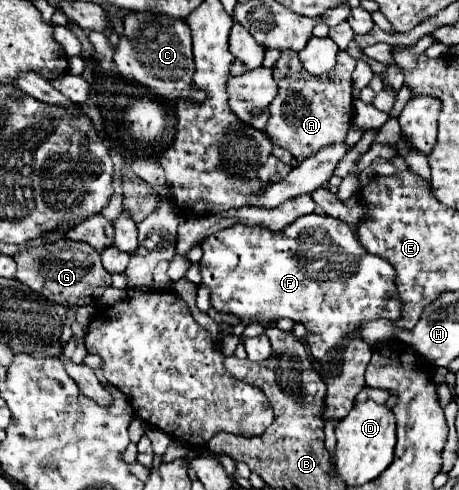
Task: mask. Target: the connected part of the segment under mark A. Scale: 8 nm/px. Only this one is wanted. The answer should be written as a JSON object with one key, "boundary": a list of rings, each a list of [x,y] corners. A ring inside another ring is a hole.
{"boundary":[[[283,50],[273,66],[273,78],[279,86],[279,94],[269,106],[269,124],[265,134],[273,144],[289,150],[297,162],[309,158],[323,146],[343,142],[351,126],[353,114],[353,82],[351,74],[355,70],[355,58],[347,52],[337,54],[337,64],[329,74],[311,76],[301,66],[297,52]]]}

